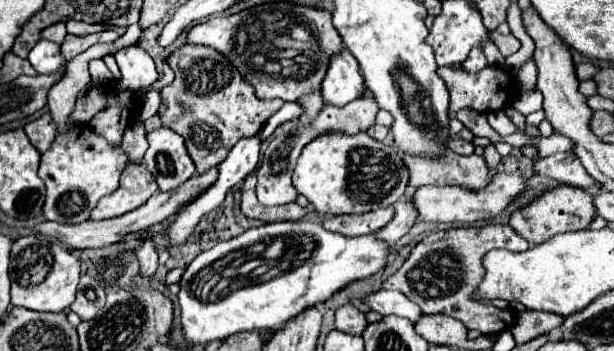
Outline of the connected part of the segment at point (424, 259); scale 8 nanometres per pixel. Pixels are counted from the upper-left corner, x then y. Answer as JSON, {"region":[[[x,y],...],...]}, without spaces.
{"region":[[[487,225],[487,227],[469,227],[469,229],[449,229],[427,235],[401,265],[401,269],[383,281],[383,289],[397,289],[415,301],[423,313],[435,315],[445,313],[453,319],[459,319],[467,329],[479,329],[483,335],[495,335],[505,329],[511,329],[515,315],[509,309],[497,309],[493,305],[483,305],[473,301],[471,295],[483,277],[483,255],[491,249],[509,249],[525,251],[529,243],[519,237],[509,225]]]}

